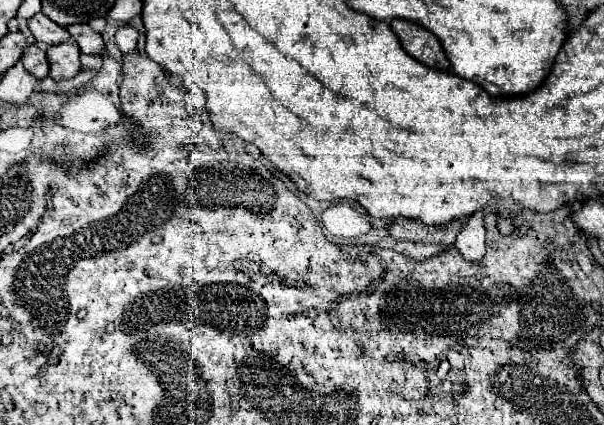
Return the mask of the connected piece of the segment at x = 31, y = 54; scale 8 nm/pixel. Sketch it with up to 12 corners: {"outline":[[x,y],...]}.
{"outline":[[36,44],[20,58],[22,66],[36,78],[48,76],[46,52]]}

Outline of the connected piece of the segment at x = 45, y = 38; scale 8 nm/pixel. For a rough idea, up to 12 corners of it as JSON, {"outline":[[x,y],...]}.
{"outline":[[42,12],[28,20],[36,42],[54,46],[70,38],[68,30]]}

